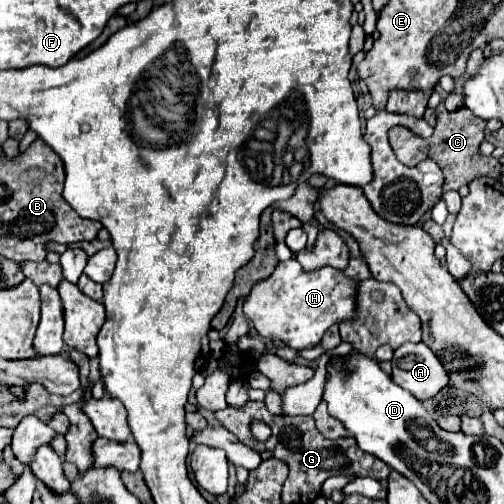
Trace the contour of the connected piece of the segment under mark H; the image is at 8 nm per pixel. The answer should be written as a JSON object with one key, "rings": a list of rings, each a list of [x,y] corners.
{"rings":[[[286,260],[286,262],[278,262],[276,270],[266,280],[260,280],[256,288],[250,290],[250,294],[244,298],[242,310],[264,340],[270,340],[270,338],[282,340],[284,344],[288,344],[294,350],[316,348],[332,324],[352,318],[354,308],[356,308],[356,286],[358,286],[358,282],[348,280],[342,274],[342,270],[320,268],[316,272],[304,272],[296,260]]]}

